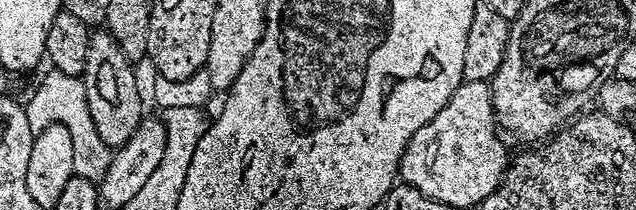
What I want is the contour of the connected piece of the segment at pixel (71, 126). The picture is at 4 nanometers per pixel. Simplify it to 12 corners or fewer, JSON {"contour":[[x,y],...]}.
{"contour":[[47,70],[26,101],[29,126],[56,120],[75,143],[74,175],[98,181],[112,149],[82,79]]}

